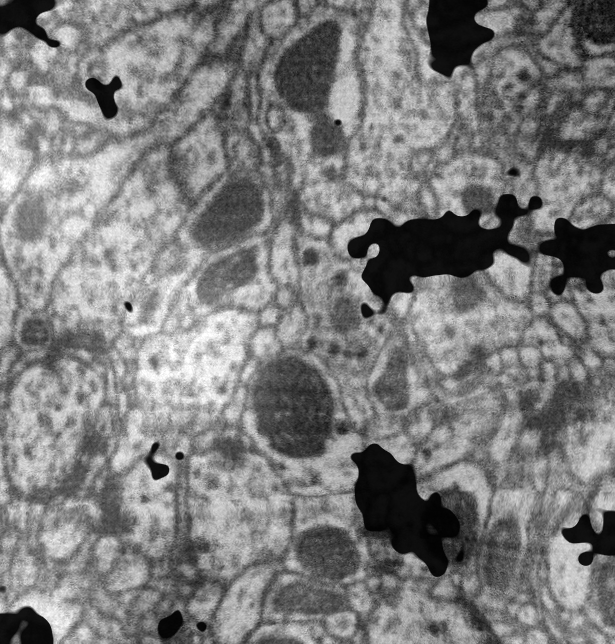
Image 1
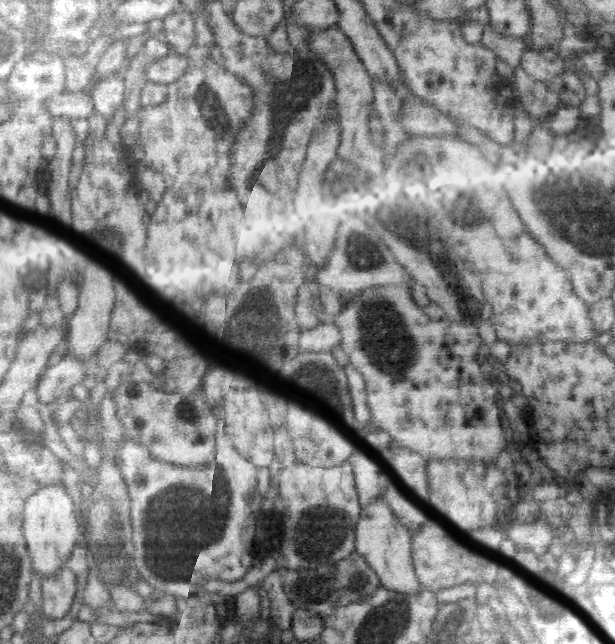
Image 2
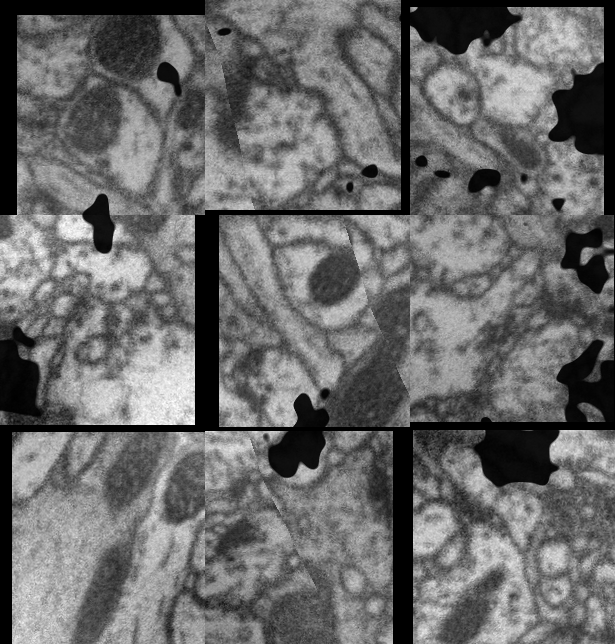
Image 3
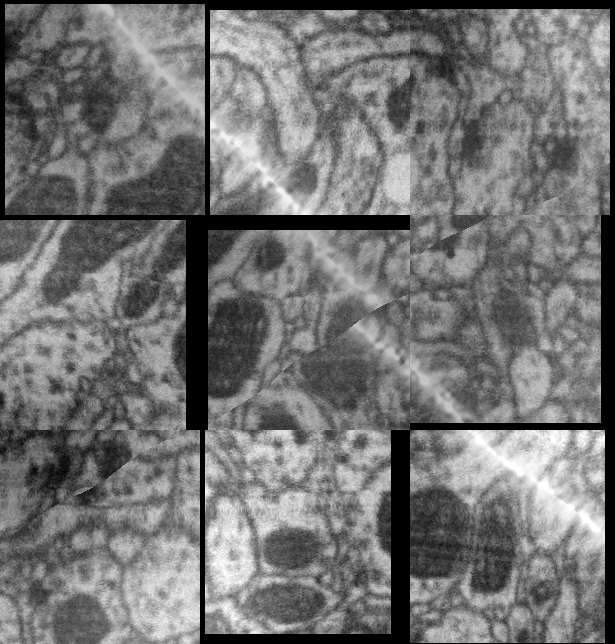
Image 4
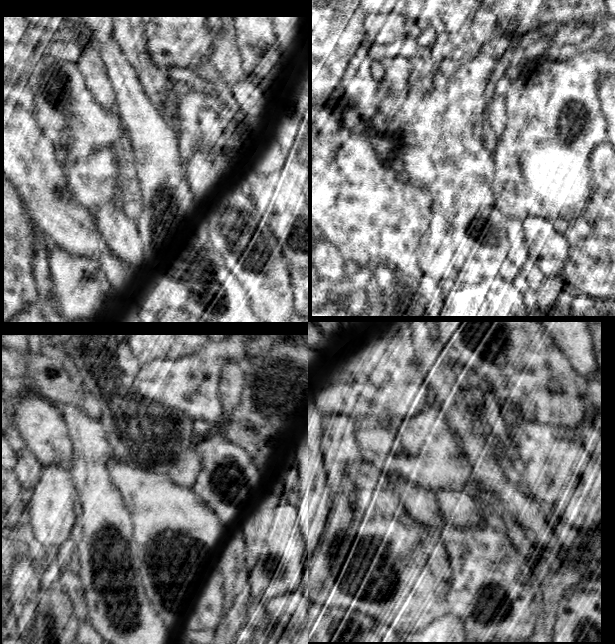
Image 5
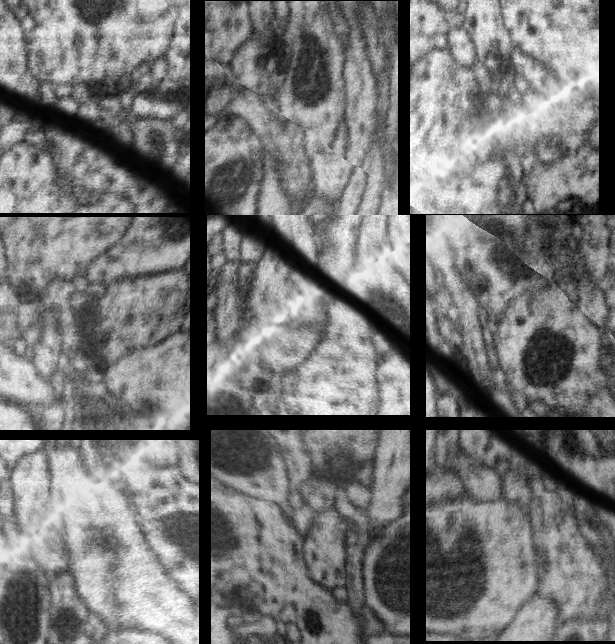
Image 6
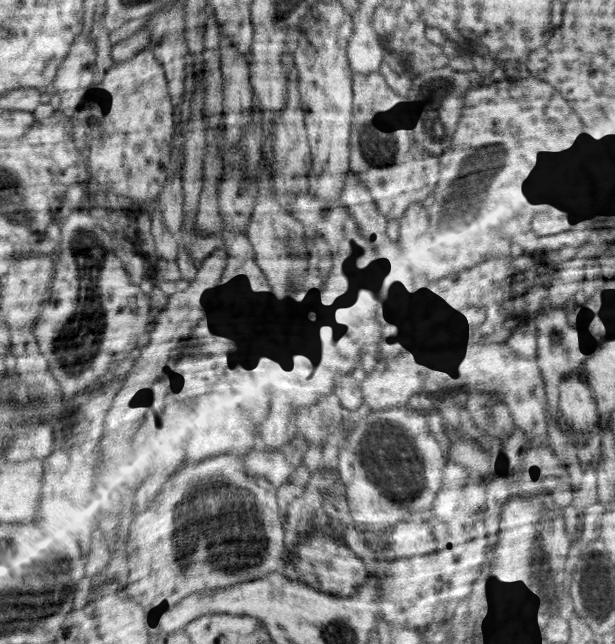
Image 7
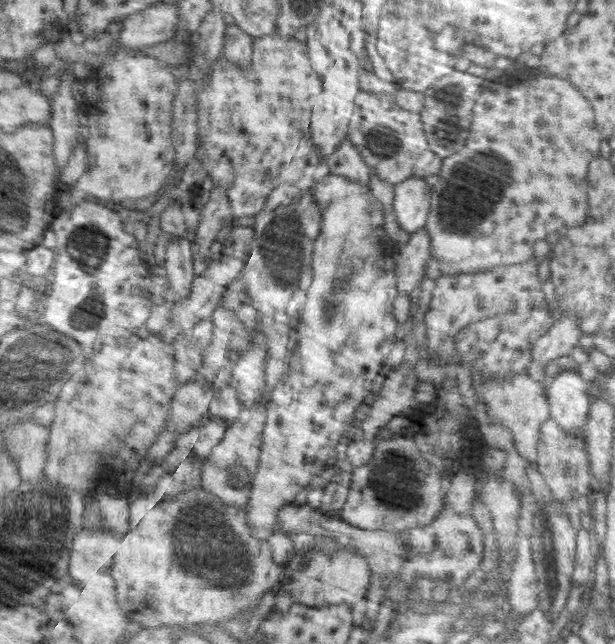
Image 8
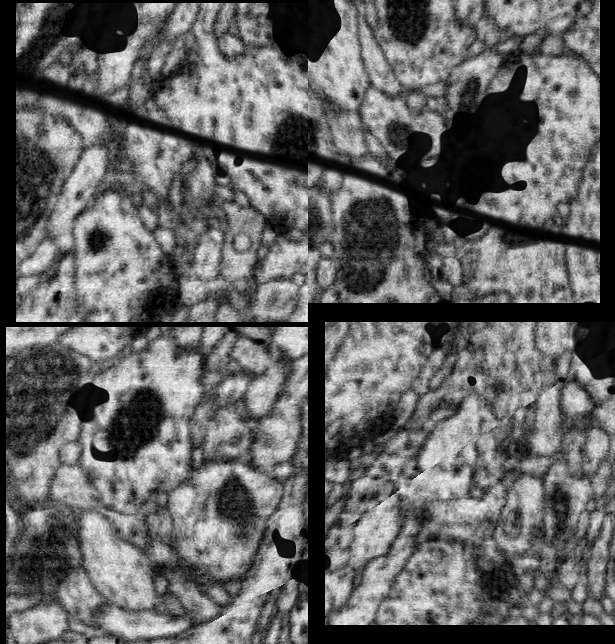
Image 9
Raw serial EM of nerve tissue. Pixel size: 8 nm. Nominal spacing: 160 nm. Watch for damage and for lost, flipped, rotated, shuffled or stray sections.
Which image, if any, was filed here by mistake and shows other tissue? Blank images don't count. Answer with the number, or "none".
3

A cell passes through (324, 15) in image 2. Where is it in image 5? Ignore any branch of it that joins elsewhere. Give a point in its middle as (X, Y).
(9, 22)

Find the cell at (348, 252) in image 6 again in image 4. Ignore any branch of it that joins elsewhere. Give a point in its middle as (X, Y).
(275, 269)

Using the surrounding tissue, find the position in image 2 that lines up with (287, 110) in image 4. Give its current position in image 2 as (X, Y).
(343, 98)

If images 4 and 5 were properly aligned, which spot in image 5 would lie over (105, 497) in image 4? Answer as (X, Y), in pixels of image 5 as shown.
(457, 481)

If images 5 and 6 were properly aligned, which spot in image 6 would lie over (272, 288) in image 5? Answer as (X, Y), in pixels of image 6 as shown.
(579, 256)

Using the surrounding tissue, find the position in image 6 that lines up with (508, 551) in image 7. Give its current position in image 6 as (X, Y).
(124, 558)

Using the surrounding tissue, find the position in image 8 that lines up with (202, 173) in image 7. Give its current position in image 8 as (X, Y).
(213, 149)

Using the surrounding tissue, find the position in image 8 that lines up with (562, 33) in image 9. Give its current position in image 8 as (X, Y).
(555, 60)

